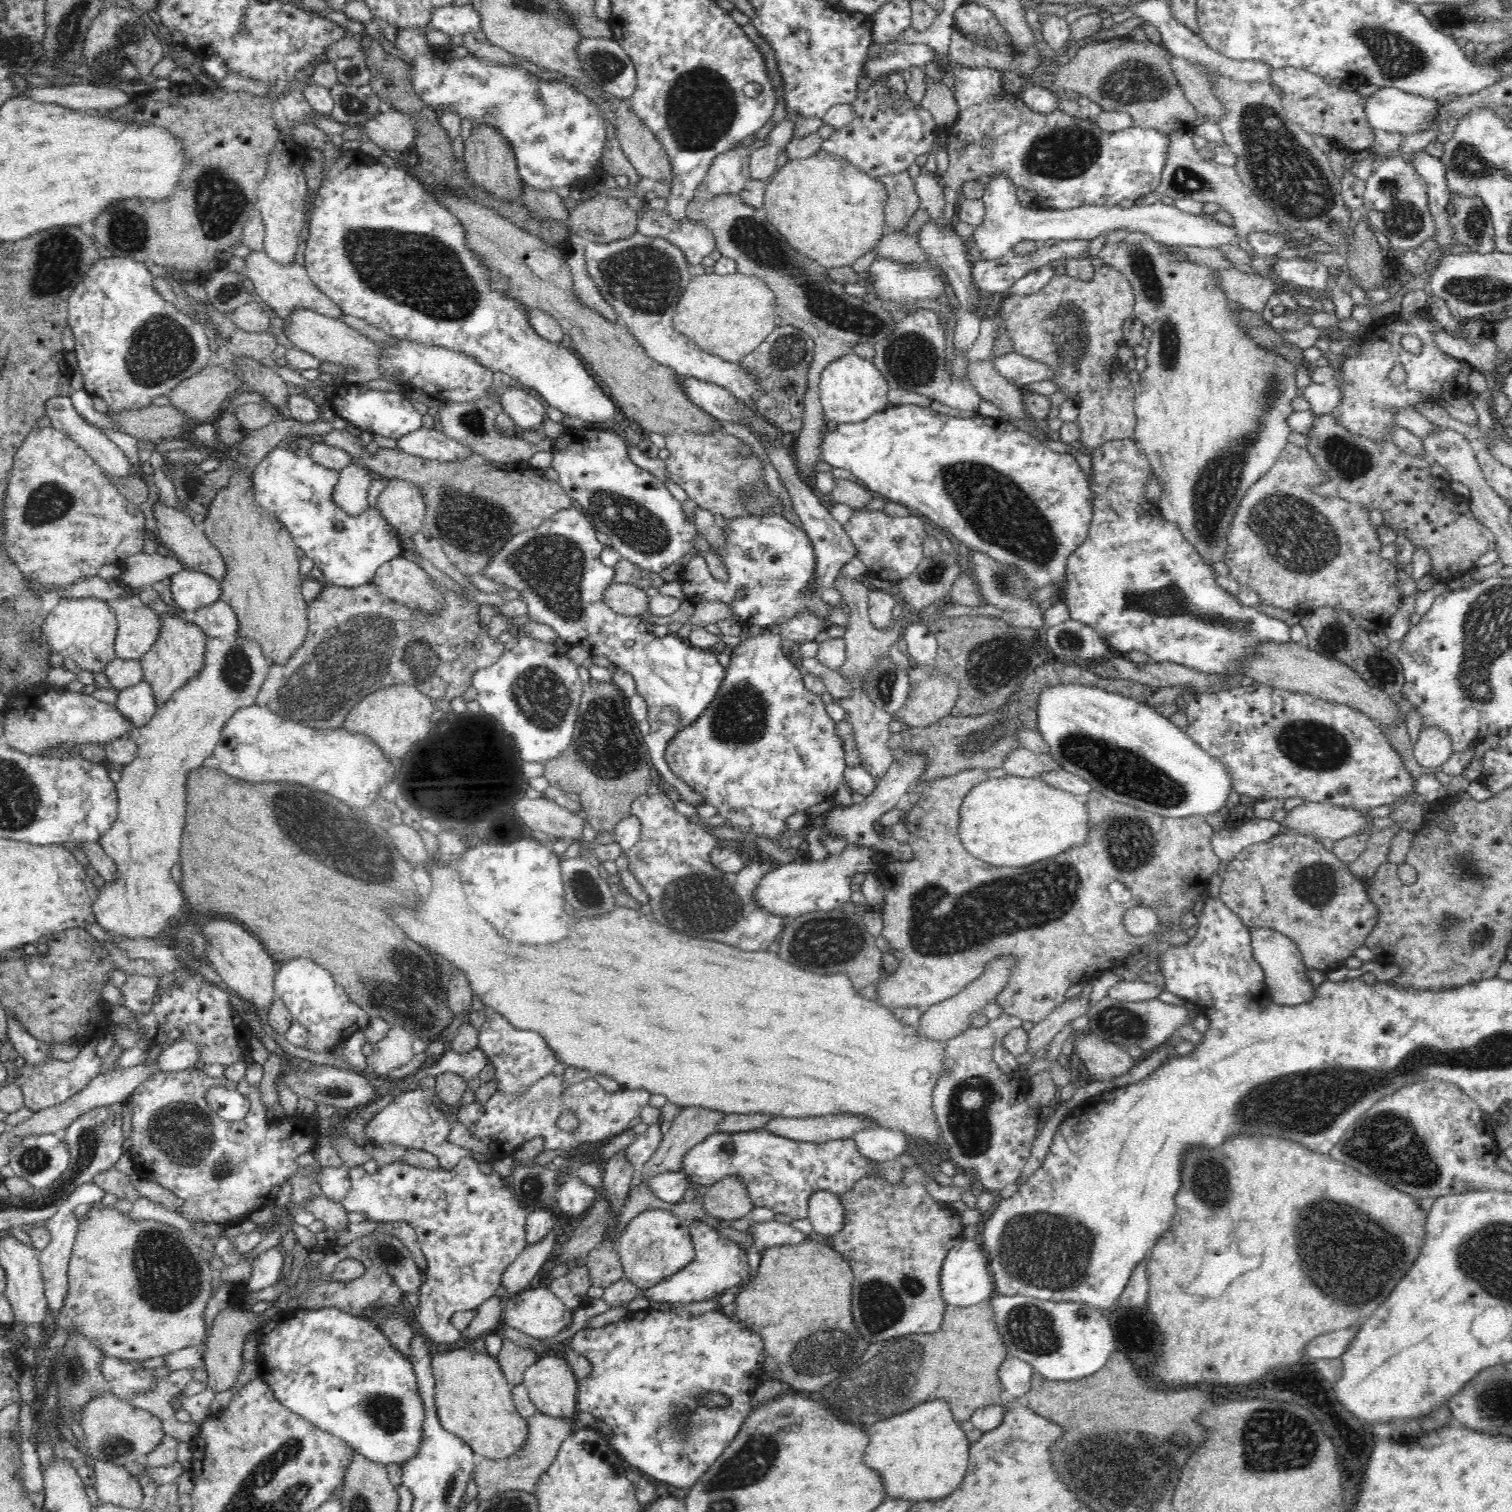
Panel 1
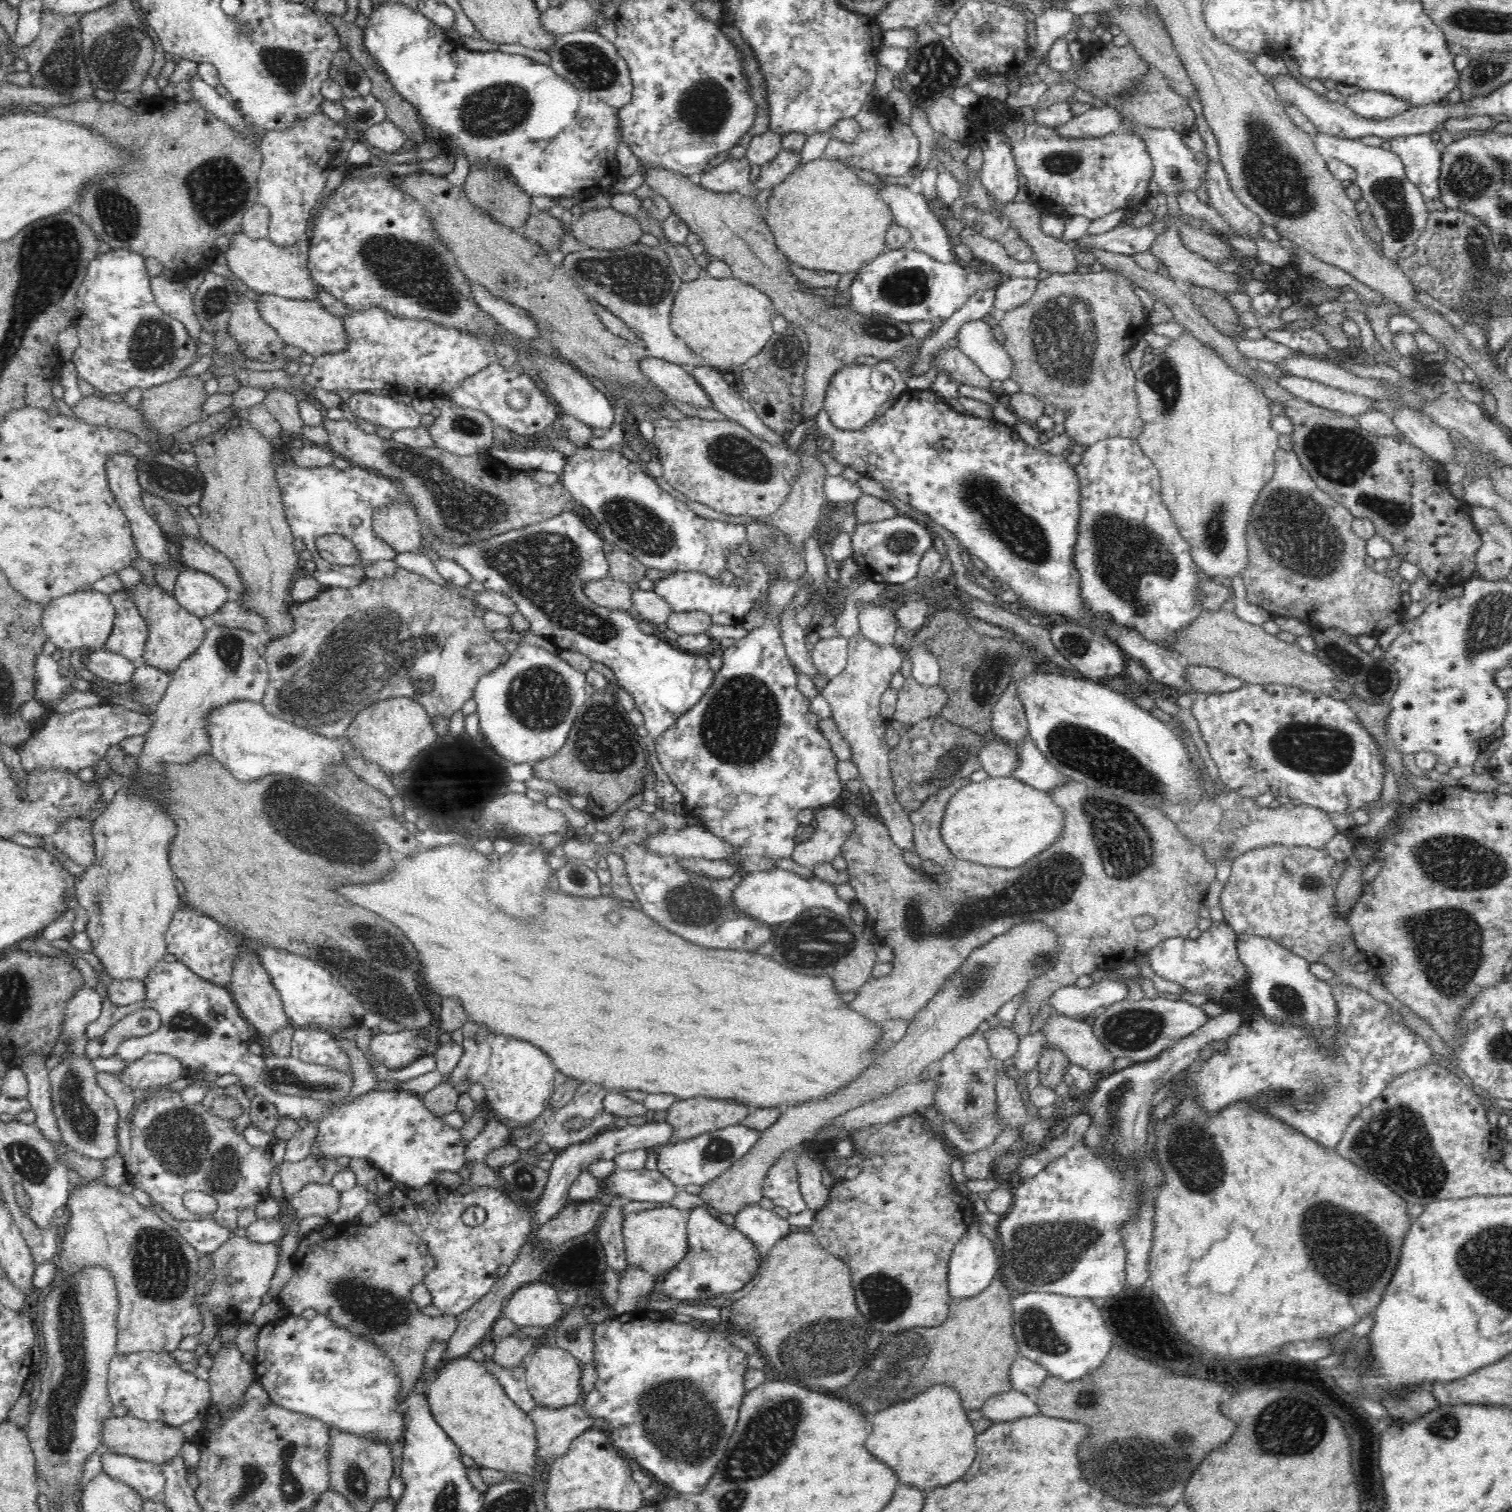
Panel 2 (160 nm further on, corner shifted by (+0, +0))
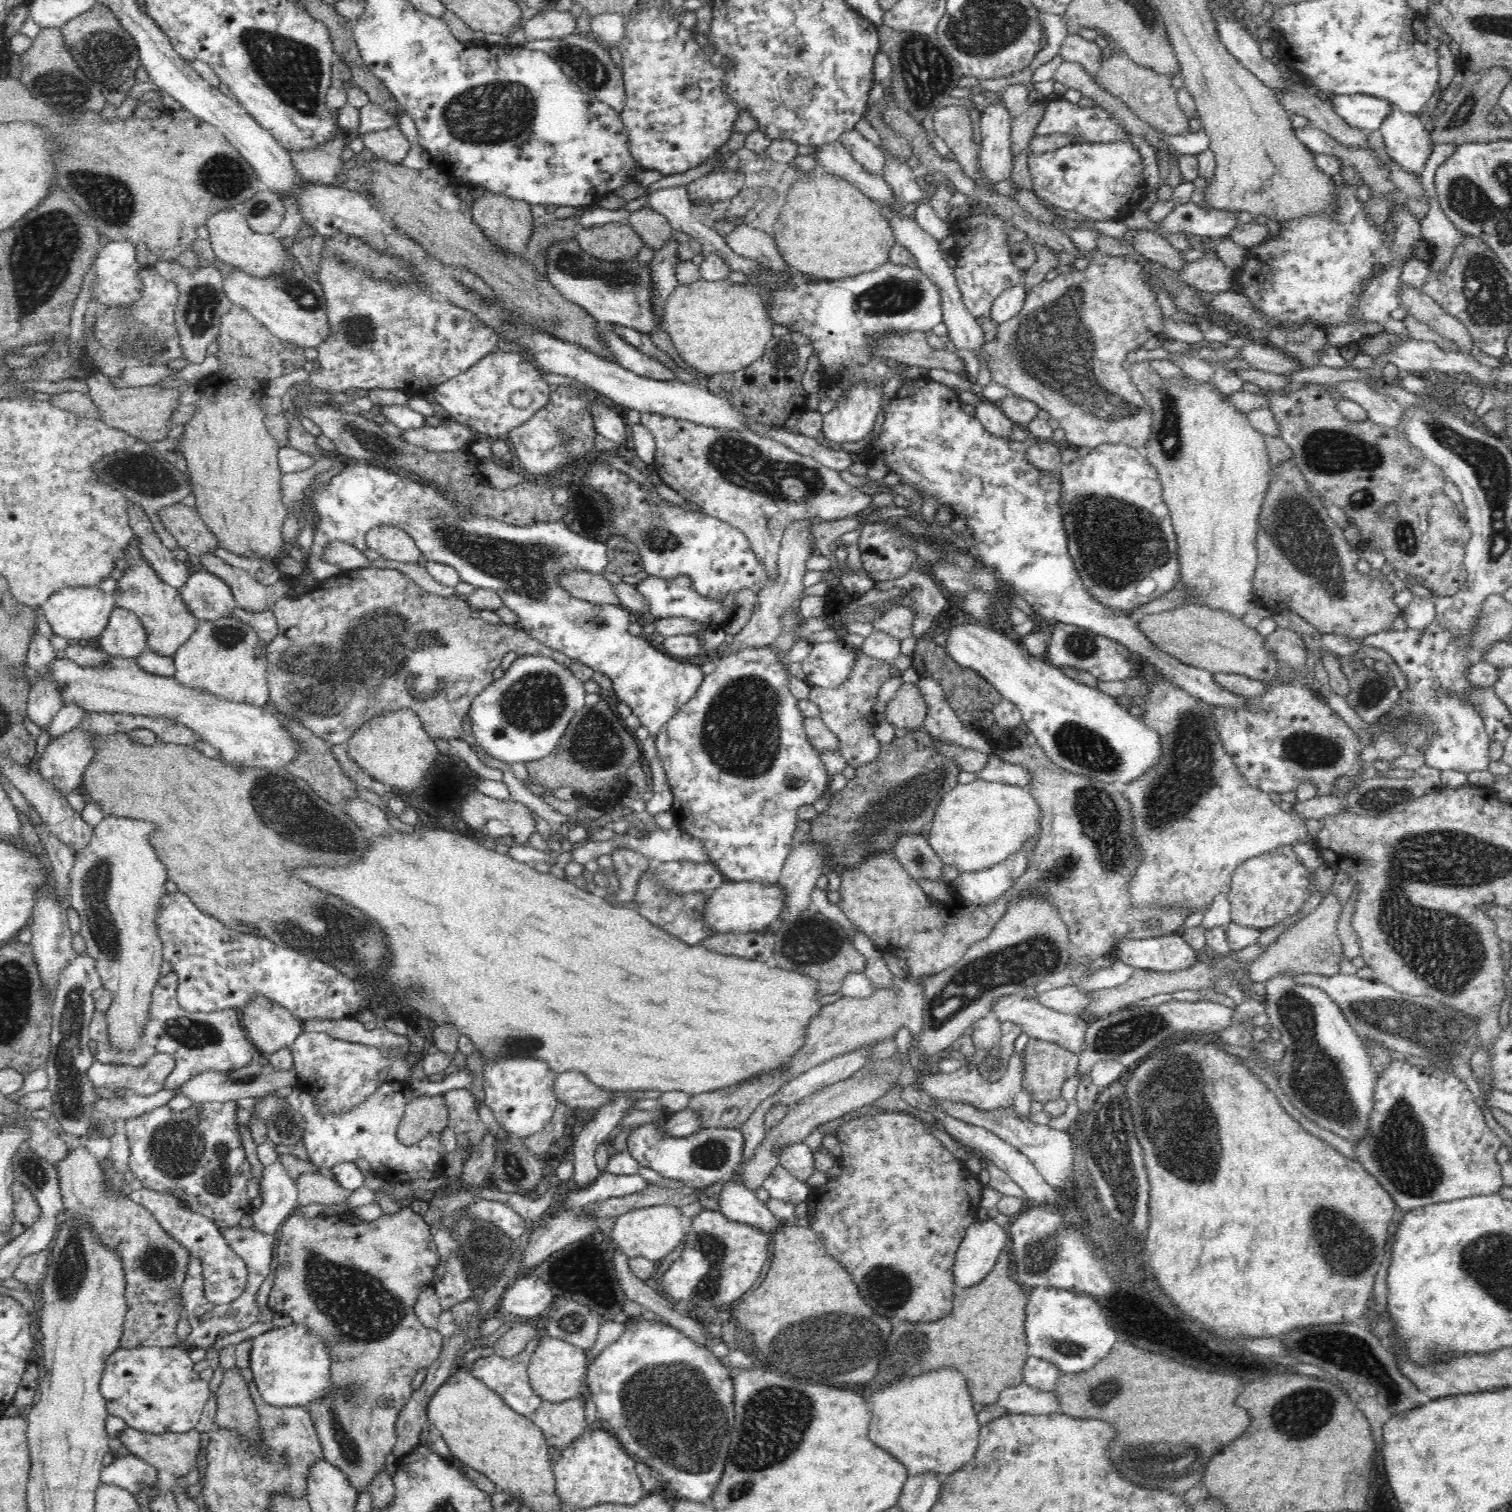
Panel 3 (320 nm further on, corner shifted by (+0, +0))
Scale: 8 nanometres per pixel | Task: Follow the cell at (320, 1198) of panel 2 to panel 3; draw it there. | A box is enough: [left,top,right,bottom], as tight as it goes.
[295,1172,354,1207]

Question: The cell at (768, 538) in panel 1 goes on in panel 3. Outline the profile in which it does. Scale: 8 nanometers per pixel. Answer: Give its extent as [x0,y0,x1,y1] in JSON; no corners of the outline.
[635,576,729,631]

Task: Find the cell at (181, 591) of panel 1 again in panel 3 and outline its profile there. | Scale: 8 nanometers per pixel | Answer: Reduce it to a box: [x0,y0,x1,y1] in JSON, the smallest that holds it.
[181,571,237,622]

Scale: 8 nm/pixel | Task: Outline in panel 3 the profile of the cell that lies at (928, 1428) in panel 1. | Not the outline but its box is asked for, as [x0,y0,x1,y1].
[870,1367,981,1481]

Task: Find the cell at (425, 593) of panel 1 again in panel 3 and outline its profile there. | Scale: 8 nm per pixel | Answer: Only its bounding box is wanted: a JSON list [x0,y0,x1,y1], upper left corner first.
[320,541,370,571]

